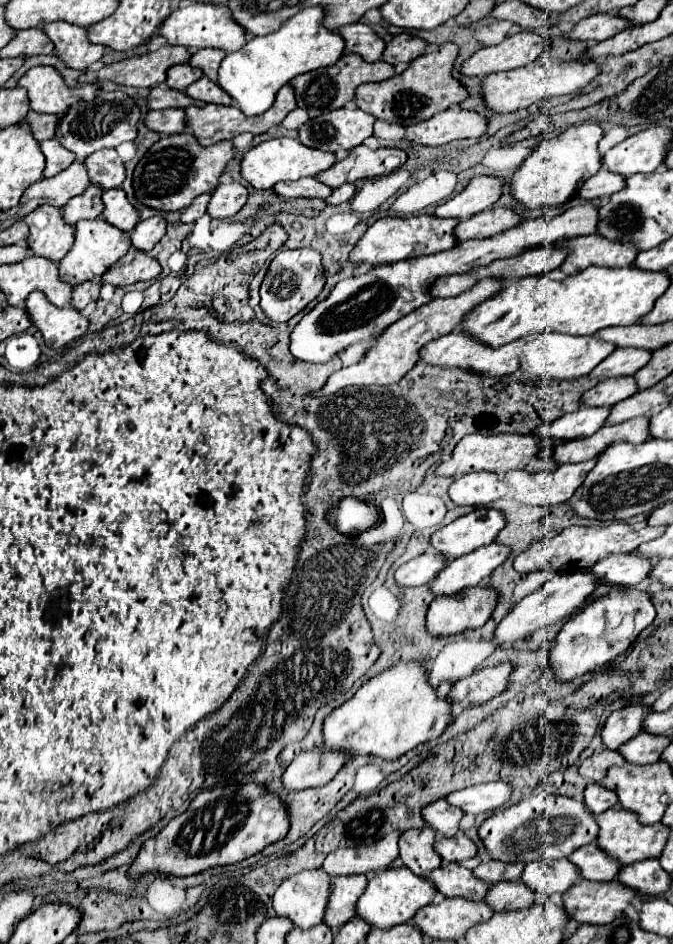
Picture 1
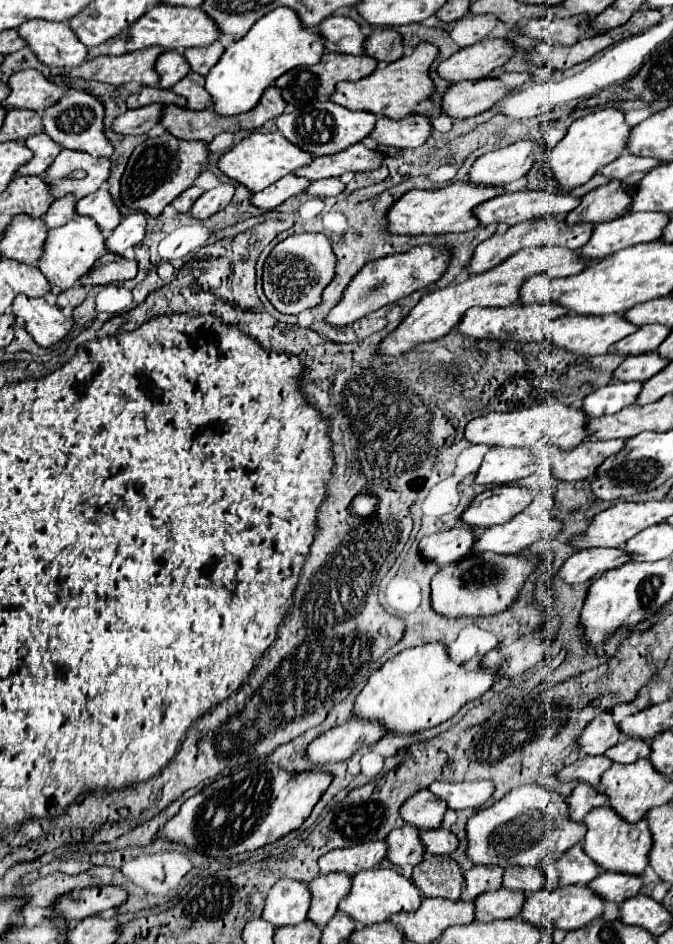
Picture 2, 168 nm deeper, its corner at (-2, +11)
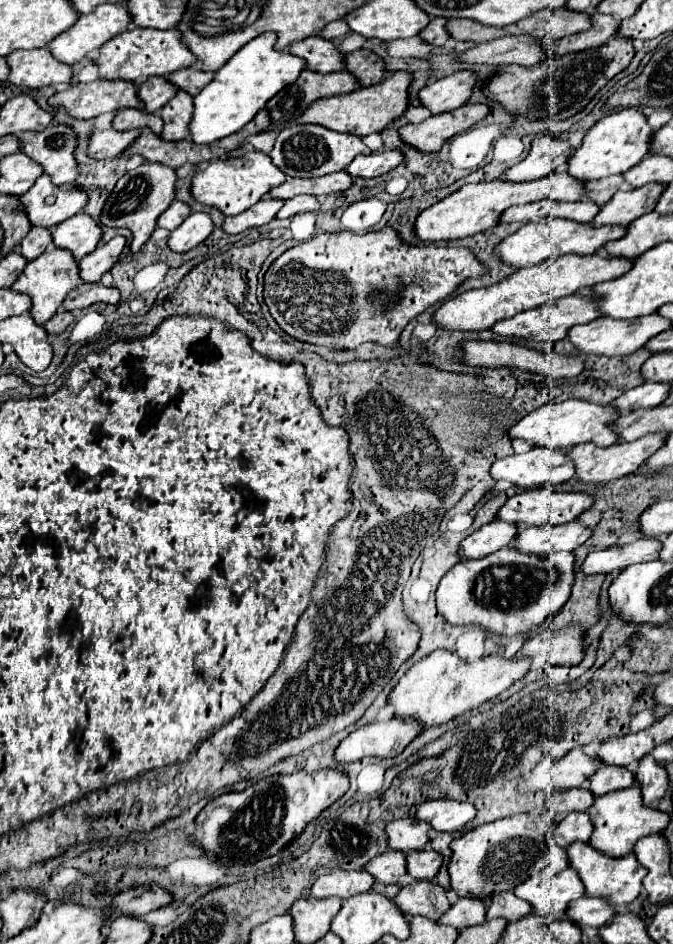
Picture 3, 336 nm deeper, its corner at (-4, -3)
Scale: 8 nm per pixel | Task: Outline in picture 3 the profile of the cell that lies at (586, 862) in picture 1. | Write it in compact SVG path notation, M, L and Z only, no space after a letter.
M566 868L556 876L546 876L544 872L532 876L532 880L516 886L514 894L530 902L536 914L558 920L564 918L572 900L578 900L586 894L586 888L580 876L576 876L572 868Z

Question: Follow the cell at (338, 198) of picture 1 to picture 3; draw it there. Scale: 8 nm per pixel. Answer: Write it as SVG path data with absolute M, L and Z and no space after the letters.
M296 196L296 198L290 198L286 200L284 208L276 214L276 218L288 218L288 216L296 216L300 212L318 212L322 206L320 198L316 196Z

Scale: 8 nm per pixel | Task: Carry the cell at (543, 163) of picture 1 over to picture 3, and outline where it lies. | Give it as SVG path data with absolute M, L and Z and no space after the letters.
M626 108L598 120L582 138L582 146L572 152L568 158L568 174L580 182L602 180L612 174L624 174L636 166L644 156L648 156L648 142L652 130L646 122L646 116L638 108Z

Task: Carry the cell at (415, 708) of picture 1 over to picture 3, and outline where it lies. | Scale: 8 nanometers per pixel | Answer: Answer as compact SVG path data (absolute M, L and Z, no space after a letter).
M436 650L430 656L416 662L390 690L388 706L394 708L394 716L402 720L416 720L424 730L430 726L446 724L448 720L478 708L486 700L496 698L516 680L520 680L530 668L530 660L506 660L502 656L486 656L476 662L464 662L454 652Z

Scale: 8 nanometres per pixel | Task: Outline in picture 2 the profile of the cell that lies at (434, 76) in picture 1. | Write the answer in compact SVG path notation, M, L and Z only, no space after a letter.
M422 42L414 48L410 56L402 56L400 60L386 64L384 68L378 66L370 76L358 82L338 82L338 88L330 96L330 102L346 106L348 110L372 112L376 116L386 116L392 120L404 118L418 102L426 100L434 92L434 84L428 76L428 68L436 56L438 56L438 48L428 42Z

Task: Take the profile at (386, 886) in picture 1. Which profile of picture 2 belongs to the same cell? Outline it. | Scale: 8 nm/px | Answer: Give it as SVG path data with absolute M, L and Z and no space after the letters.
M376 868L376 870L358 872L352 878L352 888L350 888L348 896L338 904L338 910L344 912L346 916L350 916L354 922L358 922L362 926L370 926L370 924L386 922L396 912L414 912L414 910L418 910L420 902L422 902L420 890L414 886L412 880L396 874L390 868L386 868L386 870Z

